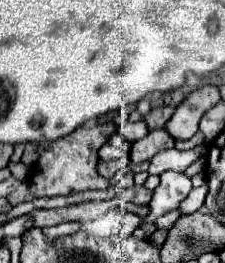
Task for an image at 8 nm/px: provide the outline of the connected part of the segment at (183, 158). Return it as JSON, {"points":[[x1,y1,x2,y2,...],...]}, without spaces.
{"points":[[196,146,196,148,184,150,184,152,180,152,180,150,176,150,176,148,164,150,164,152,156,154,156,158,150,160,148,174,162,174,162,172,168,170,168,168,170,168,170,170,176,170,176,172,184,172,194,160,200,158,202,148,204,148,204,146]]}

